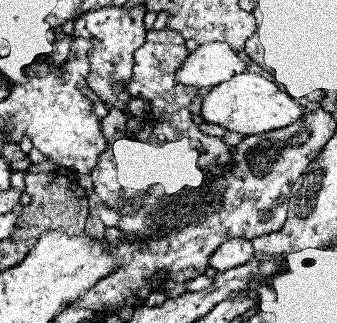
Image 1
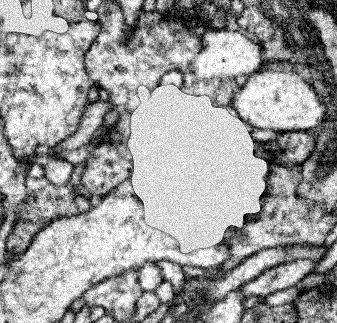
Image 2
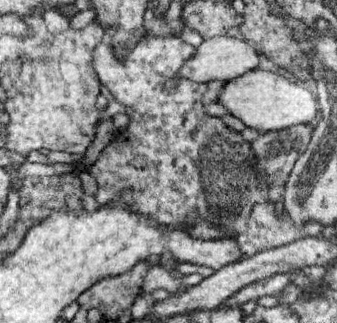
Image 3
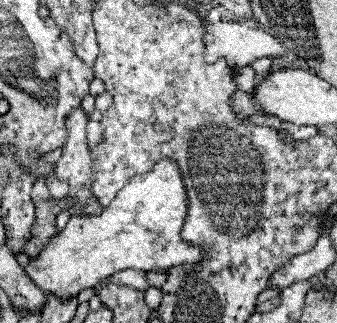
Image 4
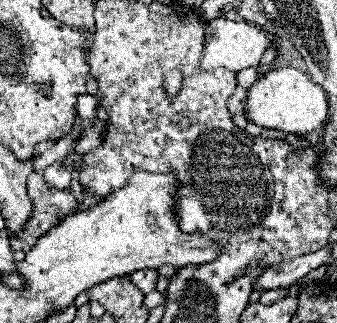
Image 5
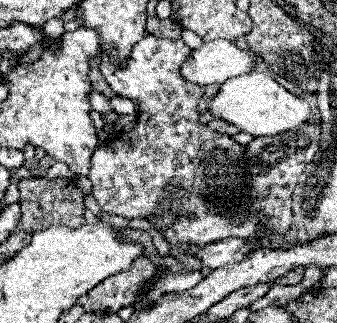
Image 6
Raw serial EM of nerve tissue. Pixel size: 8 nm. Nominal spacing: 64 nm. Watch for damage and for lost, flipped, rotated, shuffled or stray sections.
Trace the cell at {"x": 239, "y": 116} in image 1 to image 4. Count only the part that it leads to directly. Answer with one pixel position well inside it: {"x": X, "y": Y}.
{"x": 300, "y": 98}

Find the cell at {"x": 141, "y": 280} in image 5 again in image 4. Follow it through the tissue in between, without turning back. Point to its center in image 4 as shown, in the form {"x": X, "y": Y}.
{"x": 132, "y": 278}

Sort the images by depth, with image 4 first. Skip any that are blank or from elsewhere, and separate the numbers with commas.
4, 5, 2, 3, 6, 1

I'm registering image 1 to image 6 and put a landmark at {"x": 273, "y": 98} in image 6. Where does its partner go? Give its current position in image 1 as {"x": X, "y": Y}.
{"x": 274, "y": 96}

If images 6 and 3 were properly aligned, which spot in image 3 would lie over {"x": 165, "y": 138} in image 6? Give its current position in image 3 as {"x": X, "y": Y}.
{"x": 168, "y": 137}

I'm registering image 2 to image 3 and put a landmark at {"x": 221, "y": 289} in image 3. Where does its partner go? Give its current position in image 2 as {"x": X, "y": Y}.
{"x": 217, "y": 290}

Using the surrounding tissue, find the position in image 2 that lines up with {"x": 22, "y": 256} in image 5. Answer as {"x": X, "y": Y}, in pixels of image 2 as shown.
{"x": 22, "y": 255}

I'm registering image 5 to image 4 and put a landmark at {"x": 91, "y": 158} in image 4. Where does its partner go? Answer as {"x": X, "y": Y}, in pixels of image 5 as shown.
{"x": 90, "y": 152}

